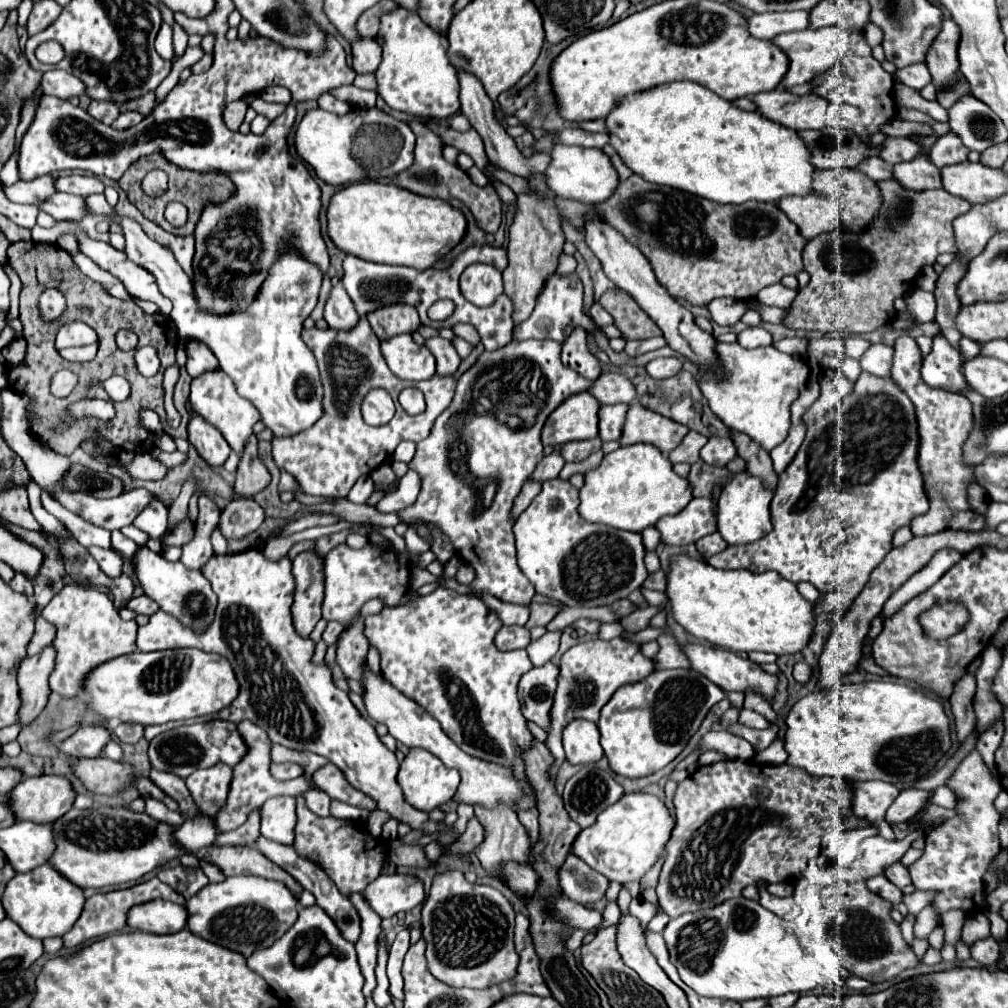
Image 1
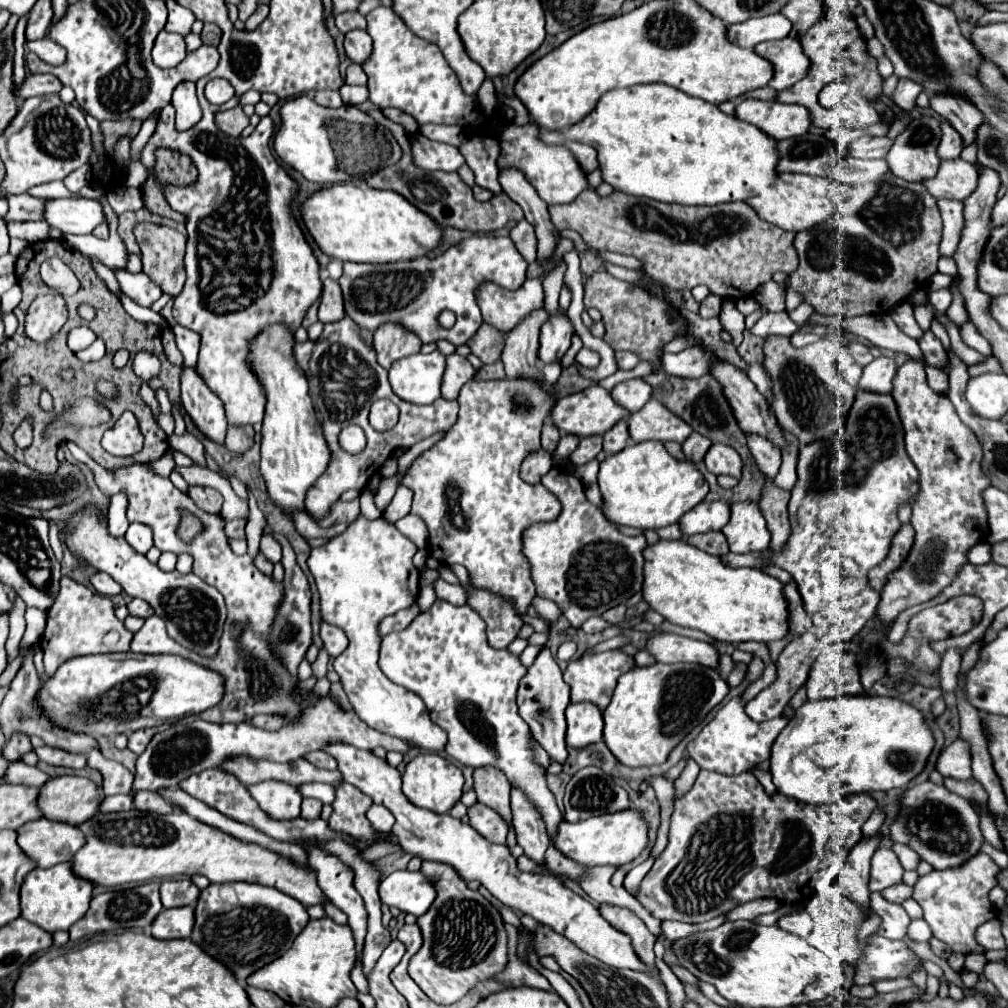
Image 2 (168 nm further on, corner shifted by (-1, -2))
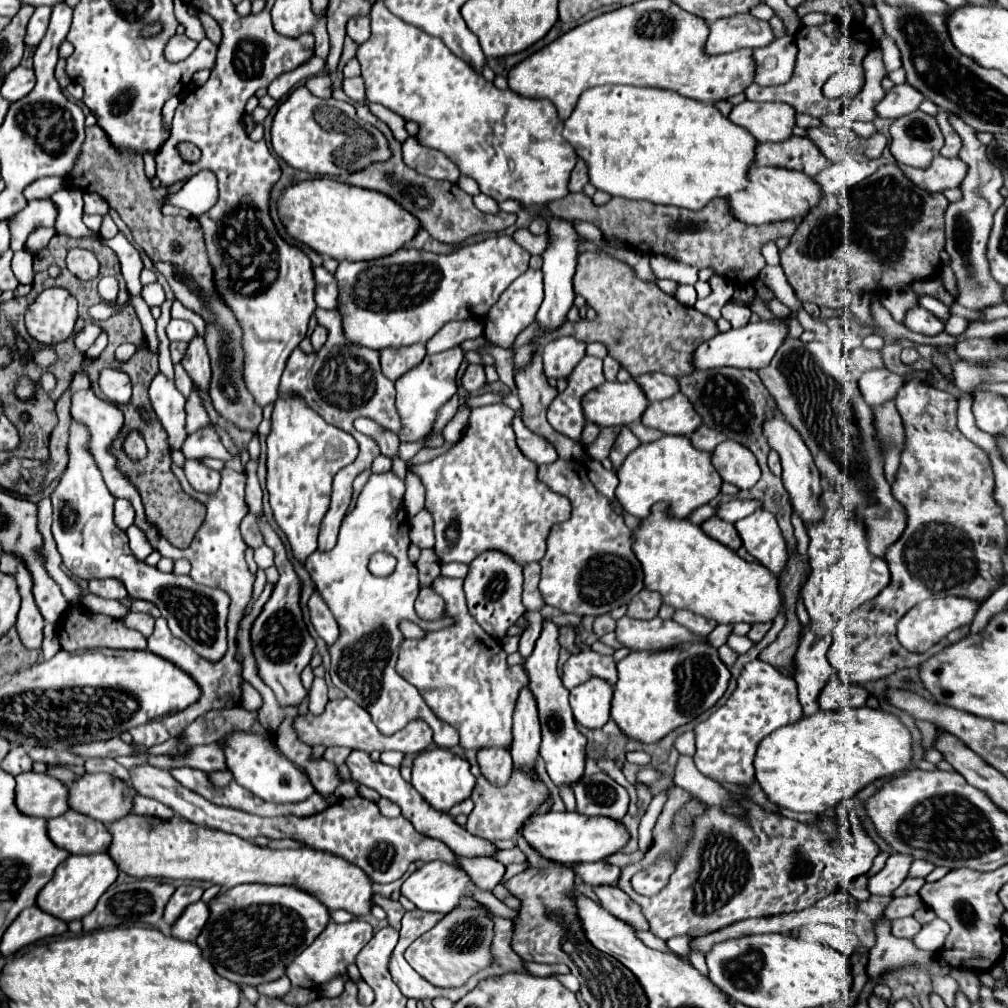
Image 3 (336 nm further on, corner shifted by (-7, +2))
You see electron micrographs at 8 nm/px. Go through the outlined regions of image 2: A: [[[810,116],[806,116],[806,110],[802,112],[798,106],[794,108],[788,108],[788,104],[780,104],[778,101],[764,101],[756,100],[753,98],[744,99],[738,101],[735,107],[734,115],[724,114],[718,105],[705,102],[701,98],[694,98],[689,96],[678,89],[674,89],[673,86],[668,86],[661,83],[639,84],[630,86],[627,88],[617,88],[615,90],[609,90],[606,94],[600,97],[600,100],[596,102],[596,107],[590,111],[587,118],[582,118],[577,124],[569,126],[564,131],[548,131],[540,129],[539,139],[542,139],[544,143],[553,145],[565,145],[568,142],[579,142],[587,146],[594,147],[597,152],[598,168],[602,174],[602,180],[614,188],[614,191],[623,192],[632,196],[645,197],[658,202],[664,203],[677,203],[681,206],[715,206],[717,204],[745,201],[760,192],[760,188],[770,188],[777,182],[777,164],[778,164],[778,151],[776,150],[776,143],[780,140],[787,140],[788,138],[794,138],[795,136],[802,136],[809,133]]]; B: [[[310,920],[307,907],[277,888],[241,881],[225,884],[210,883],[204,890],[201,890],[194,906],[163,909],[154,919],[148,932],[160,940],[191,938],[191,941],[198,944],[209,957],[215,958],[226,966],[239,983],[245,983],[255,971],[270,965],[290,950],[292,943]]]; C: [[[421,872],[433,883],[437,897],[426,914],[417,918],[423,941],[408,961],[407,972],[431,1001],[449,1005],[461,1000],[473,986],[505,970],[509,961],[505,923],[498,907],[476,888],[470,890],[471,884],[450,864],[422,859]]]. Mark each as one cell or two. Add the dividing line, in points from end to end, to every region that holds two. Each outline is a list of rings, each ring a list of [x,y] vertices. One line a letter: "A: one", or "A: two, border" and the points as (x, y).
A: two, border (732, 115), (755, 125), (764, 133), (777, 140)
B: two, border (194, 906), (194, 922), (190, 937)
C: one

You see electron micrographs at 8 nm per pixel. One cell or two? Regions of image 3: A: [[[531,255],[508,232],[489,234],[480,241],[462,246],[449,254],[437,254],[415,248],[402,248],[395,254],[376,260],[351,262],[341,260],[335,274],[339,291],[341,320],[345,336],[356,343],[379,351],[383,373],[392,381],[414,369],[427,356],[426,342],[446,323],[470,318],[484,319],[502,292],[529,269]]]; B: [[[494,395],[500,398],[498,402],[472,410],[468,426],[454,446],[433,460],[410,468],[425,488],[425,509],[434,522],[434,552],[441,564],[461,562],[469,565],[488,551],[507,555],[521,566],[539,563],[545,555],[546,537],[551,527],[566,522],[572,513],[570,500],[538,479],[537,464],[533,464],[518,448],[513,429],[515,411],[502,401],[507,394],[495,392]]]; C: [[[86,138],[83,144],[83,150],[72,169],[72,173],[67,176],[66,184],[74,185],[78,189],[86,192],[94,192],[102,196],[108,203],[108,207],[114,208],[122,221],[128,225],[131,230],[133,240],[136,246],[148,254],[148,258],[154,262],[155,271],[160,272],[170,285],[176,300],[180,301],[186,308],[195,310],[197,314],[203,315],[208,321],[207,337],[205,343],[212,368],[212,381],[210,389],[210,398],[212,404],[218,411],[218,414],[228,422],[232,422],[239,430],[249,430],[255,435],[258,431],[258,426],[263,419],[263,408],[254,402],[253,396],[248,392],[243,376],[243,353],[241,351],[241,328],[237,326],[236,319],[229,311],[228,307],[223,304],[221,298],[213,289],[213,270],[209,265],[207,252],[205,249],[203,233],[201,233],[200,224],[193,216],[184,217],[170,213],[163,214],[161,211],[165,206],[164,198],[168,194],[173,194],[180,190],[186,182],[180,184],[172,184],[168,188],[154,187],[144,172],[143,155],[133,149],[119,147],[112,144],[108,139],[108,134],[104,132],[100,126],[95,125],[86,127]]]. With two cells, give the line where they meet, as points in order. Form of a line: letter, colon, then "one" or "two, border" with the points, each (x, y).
A: two, border (424, 345), (421, 342), (416, 342), (410, 345), (387, 346), (379, 351)
B: one
C: one

